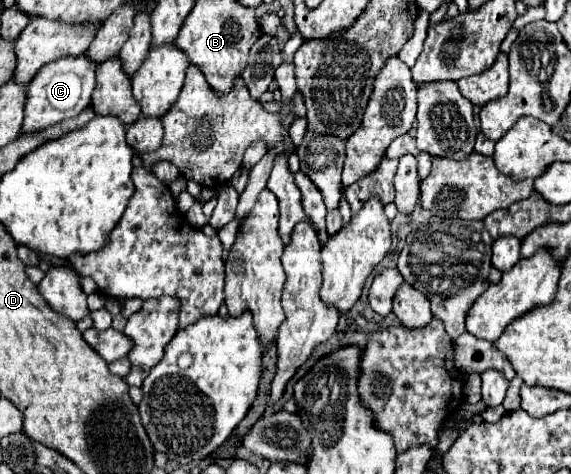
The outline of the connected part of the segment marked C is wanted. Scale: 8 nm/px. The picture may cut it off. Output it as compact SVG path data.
M82 55L82 59L58 59L56 63L48 63L38 71L38 75L28 85L26 103L24 103L24 121L22 133L38 133L54 123L80 115L82 109L90 105L90 97L96 85L94 79L94 63Z

